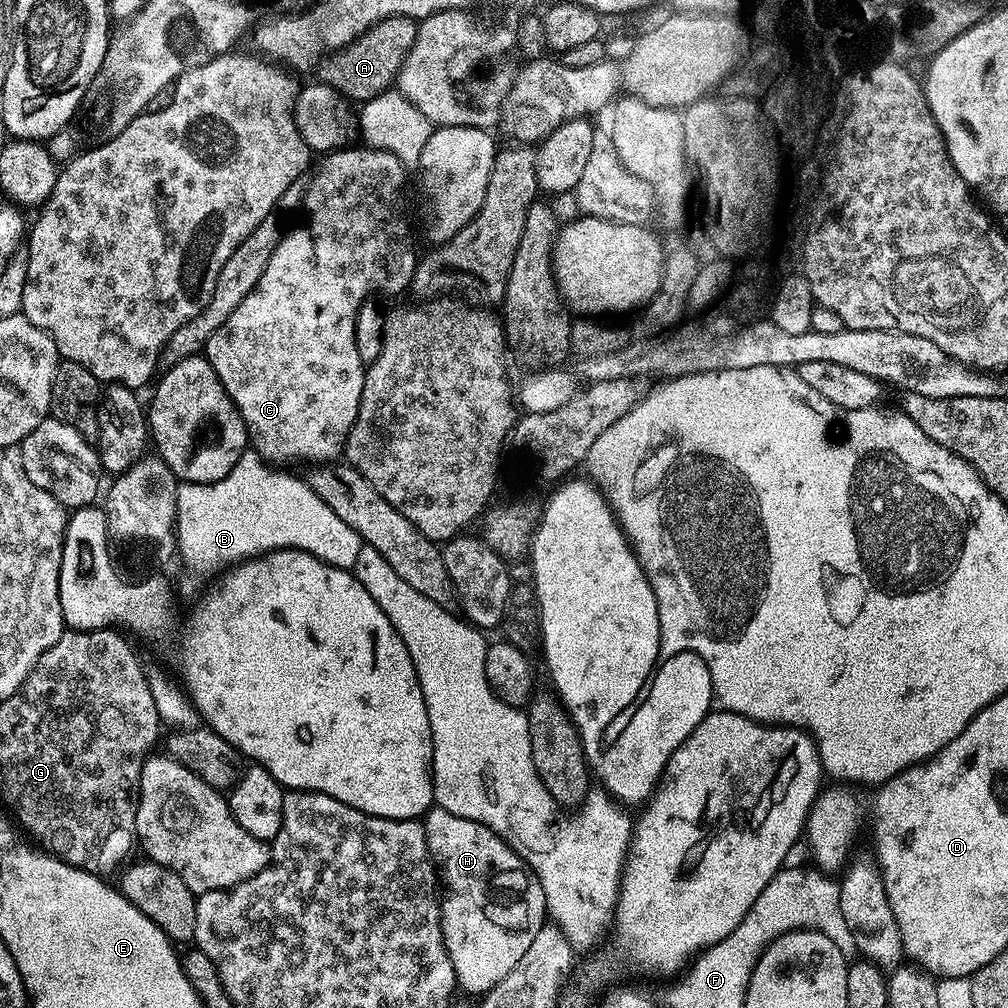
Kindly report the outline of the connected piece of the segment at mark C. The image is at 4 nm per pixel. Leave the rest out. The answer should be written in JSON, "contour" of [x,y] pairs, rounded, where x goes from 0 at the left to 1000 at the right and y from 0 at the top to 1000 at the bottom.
{"contour":[[[356,145],[357,147],[345,147],[324,152],[320,156],[321,159],[317,163],[317,168],[313,171],[313,176],[305,180],[305,189],[302,191],[302,199],[300,203],[300,211],[302,210],[302,222],[298,222],[295,226],[290,226],[279,233],[276,244],[272,248],[272,252],[268,252],[268,260],[264,260],[264,269],[260,271],[260,276],[256,276],[256,284],[252,284],[252,288],[248,288],[248,292],[244,292],[244,296],[238,303],[232,307],[232,312],[228,312],[228,315],[224,315],[224,319],[220,319],[220,323],[216,323],[216,327],[212,327],[212,331],[208,331],[208,335],[201,342],[201,352],[208,359],[208,363],[212,363],[212,371],[216,371],[216,375],[220,379],[220,383],[224,387],[224,391],[232,399],[232,403],[238,408],[238,413],[242,417],[243,423],[246,425],[249,443],[257,452],[261,452],[267,458],[278,458],[274,456],[310,456],[311,461],[329,458],[340,449],[341,440],[345,437],[347,427],[351,423],[351,415],[355,415],[355,403],[359,395],[359,383],[361,382],[361,371],[363,363],[359,359],[359,355],[355,355],[355,345],[351,339],[351,323],[353,322],[353,310],[362,300],[372,292],[372,290],[382,290],[385,294],[393,294],[397,289],[404,287],[408,283],[411,276],[411,268],[415,261],[415,249],[413,250],[413,234],[409,231],[409,214],[405,211],[405,194],[401,191],[401,186],[405,183],[406,168],[402,167],[399,160],[387,151],[379,148],[368,147],[364,145]]]}

